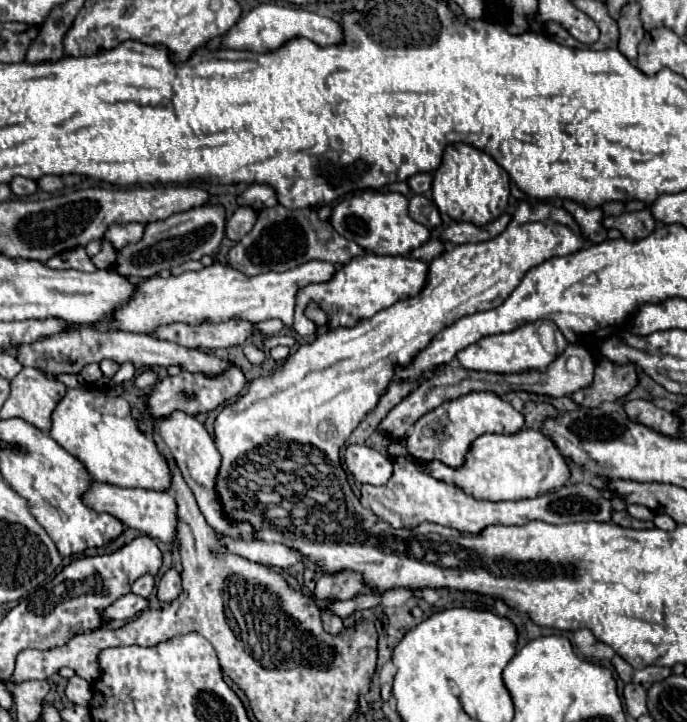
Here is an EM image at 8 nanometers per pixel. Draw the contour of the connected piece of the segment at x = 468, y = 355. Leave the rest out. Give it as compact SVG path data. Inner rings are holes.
M542 320L542 322L526 322L512 332L486 336L482 340L470 344L462 352L458 352L456 358L466 370L490 370L492 374L522 374L522 370L546 370L546 366L550 366L550 362L554 362L554 358L558 354L562 354L562 350L566 350L566 346L568 346L568 342L566 342L564 334L558 330L558 326L554 326L554 322L550 322L550 320ZM542 324L550 326L554 332L556 354L548 352L540 342L540 326Z

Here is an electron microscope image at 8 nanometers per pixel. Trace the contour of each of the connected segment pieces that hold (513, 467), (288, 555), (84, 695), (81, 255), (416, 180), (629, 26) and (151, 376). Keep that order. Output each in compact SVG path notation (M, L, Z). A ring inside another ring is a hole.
M520 430L514 436L504 434L484 434L474 440L466 462L462 468L454 470L444 466L442 462L416 462L424 472L432 474L436 480L450 482L460 486L464 492L474 498L490 500L490 502L520 502L522 498L538 498L548 494L550 490L560 490L570 480L570 468L566 458L558 454L558 448L546 434L540 430Z
M220 536L220 540L228 548L228 552L264 566L288 568L300 562L300 554L296 550L290 550L288 546L276 542L260 542L260 540L246 542L246 540L232 540L226 536Z
M72 676L66 686L66 696L78 706L90 706L90 684L80 676Z
M74 248L74 250L66 250L54 258L50 258L46 262L52 269L75 269L86 270L86 272L94 272L96 266L92 264L90 256L84 252L84 248ZM84 260L86 260L86 268L84 268Z
M414 174L408 178L408 186L414 194L426 194L432 186L432 174Z
M630 2L630 6L626 6L626 10L622 10L622 18L618 20L618 26L620 26L618 50L628 60L634 60L638 54L640 40L645 35L644 26L642 26L642 20L638 14L638 6L634 6L634 2Z
M144 370L133 382L134 386L143 392L149 392L148 390L158 382L158 375L155 370Z

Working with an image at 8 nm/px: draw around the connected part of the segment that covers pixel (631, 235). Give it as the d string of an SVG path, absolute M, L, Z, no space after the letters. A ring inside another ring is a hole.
M646 208L644 212L624 212L616 218L604 218L602 224L606 228L616 228L622 232L622 236L626 240L642 240L648 234L654 232L656 228L656 220L652 216L652 212Z

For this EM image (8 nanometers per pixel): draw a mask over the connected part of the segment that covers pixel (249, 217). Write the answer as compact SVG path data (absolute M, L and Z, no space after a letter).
M246 206L238 208L226 224L226 236L234 242L240 242L254 228L256 218L258 218L258 214L254 210L250 210Z

